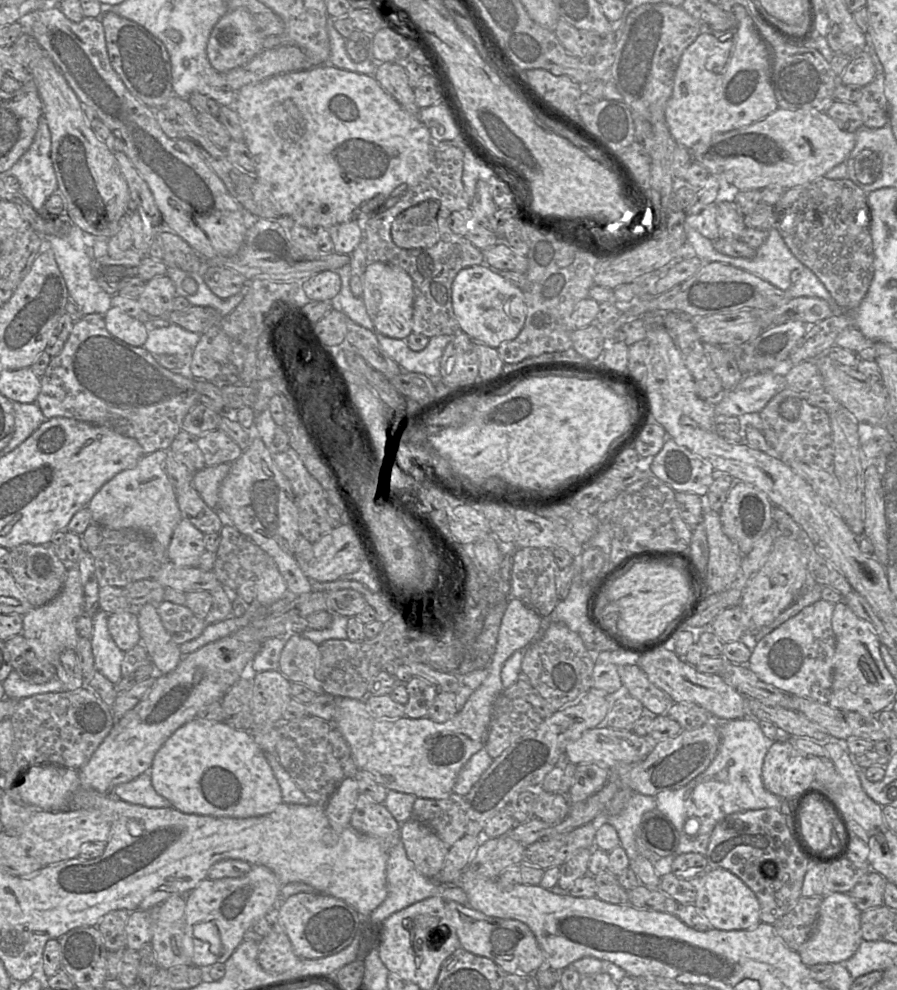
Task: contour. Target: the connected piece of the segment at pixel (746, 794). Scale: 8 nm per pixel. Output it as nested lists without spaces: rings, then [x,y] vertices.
[[[745,717],[718,721],[718,730],[719,748],[707,769],[685,786],[655,796],[656,808],[671,820],[679,834],[676,851],[672,855],[654,860],[654,868],[659,877],[672,872],[672,863],[681,854],[691,852],[704,855],[715,825],[730,814],[776,808],[787,815],[788,820],[795,826],[793,812],[797,804],[787,804],[787,801],[764,787],[761,777],[762,766],[773,740],[764,735],[758,720]]]

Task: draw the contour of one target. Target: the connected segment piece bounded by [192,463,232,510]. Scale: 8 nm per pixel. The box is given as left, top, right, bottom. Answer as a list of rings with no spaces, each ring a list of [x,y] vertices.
[[[222,463],[205,467],[193,473],[192,486],[211,509],[218,509],[219,488],[231,465],[230,463]]]

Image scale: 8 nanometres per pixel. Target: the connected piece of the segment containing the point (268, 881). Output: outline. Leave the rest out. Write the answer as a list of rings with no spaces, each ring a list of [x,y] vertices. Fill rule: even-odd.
[[[252,865],[251,870],[239,878],[222,878],[218,880],[204,879],[190,892],[186,900],[186,933],[193,942],[192,965],[197,967],[211,966],[215,963],[224,964],[237,947],[244,941],[245,932],[259,919],[265,917],[273,908],[283,885],[269,868],[263,865]],[[212,922],[219,931],[223,953],[216,955],[211,952],[211,944],[192,937],[192,928],[198,924]]]

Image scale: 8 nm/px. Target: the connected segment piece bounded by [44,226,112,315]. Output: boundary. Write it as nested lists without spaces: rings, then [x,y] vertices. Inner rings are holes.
[[[73,226],[64,237],[44,236],[44,238],[50,243],[50,249],[55,255],[55,260],[67,286],[70,301],[74,302],[84,315],[104,315],[112,304],[111,295],[98,285],[92,273],[93,244],[97,237]]]

